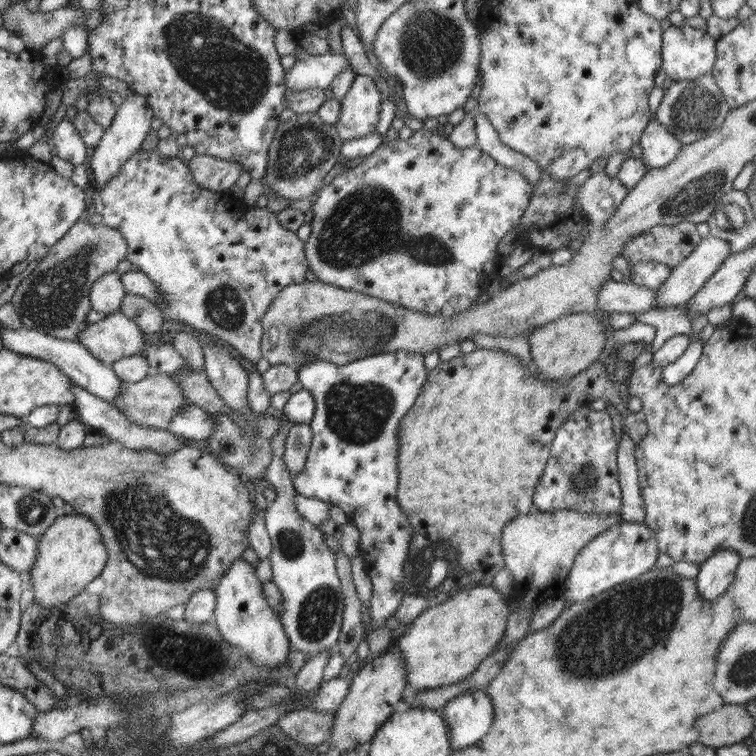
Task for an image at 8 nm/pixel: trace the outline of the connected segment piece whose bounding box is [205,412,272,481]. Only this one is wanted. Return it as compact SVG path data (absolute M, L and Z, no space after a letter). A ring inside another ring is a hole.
M215 412L211 414L216 420L214 434L207 440L207 446L213 454L216 454L220 462L230 471L236 473L244 480L260 479L265 477L266 469L272 463L272 445L269 439L264 437L245 437L242 429L232 420L232 418Z

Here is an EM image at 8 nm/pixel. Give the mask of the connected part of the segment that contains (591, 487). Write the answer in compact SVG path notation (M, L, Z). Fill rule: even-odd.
M592 406L575 410L555 432L546 469L534 492L534 510L575 510L599 512L607 517L620 516L622 490L618 481L617 448L618 439L608 411L596 411Z

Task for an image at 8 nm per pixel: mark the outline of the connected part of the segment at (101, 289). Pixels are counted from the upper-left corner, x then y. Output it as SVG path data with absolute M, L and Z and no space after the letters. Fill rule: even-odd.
M117 272L102 274L93 282L89 291L92 308L104 314L118 311L126 295L126 289Z

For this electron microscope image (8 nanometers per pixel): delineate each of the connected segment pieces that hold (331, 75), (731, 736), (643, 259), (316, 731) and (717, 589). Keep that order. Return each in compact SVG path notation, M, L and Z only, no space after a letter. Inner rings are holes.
M344 54L304 55L299 57L291 70L285 72L286 91L299 93L306 89L328 89L331 82L348 67L349 61Z
M723 704L717 711L699 716L693 728L698 731L698 739L694 743L700 743L715 750L721 746L742 743L746 737L750 737L754 728L754 719L743 705Z
M696 223L659 224L623 244L621 254L630 266L654 261L672 269L681 264L700 241Z
M302 707L286 712L278 720L276 727L298 744L315 746L330 742L334 721L335 712L319 713L312 708Z
M722 547L699 566L697 592L703 600L714 602L727 592L741 559L736 551Z

